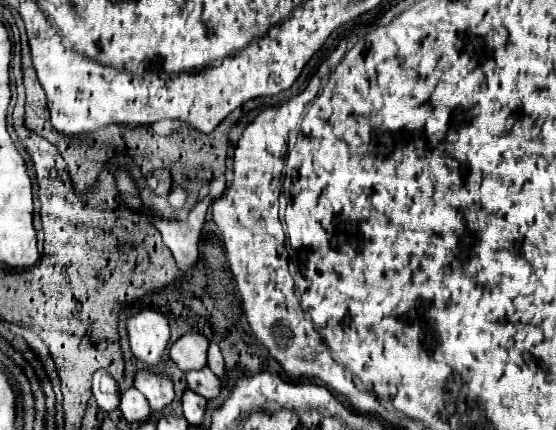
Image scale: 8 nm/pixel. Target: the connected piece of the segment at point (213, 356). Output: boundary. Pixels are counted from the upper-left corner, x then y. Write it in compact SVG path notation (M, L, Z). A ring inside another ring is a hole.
M215 341L209 343L209 351L207 351L207 367L217 375L217 377L223 377L223 371L225 371L225 363L223 363L223 355L221 355L221 349Z

